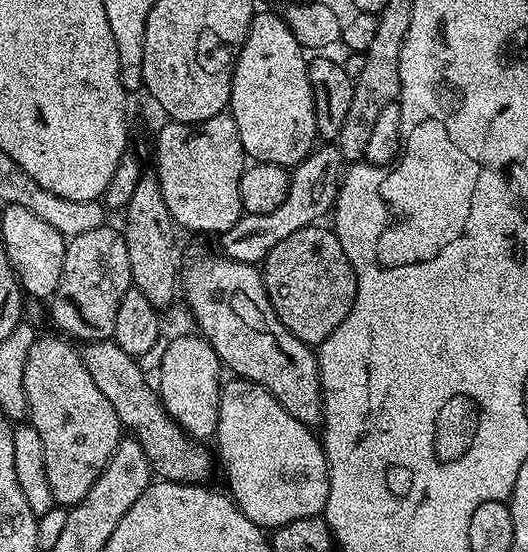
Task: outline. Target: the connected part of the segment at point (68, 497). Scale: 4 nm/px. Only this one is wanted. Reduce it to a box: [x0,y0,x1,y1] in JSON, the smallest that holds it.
[25,336,121,507]

